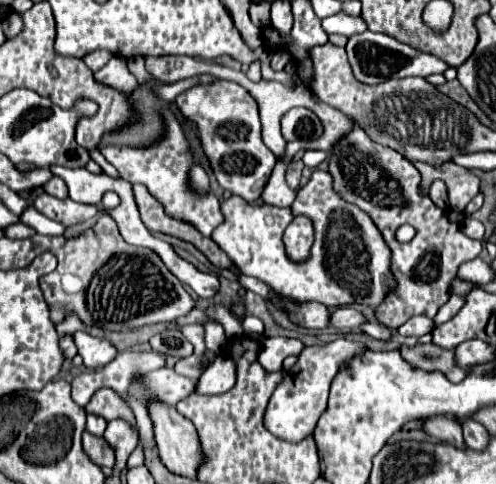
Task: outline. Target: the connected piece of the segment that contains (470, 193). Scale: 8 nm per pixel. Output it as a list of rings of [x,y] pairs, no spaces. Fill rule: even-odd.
[[[425,162],[413,164],[421,172],[421,194],[429,194],[431,184],[435,180],[443,180],[447,184],[447,194],[453,210],[463,212],[469,200],[479,192],[479,176],[453,162],[443,162],[441,166],[427,166]]]

